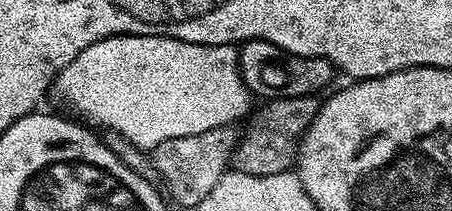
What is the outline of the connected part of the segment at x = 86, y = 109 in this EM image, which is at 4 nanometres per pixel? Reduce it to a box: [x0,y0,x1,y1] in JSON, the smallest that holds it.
[56,37,252,151]

